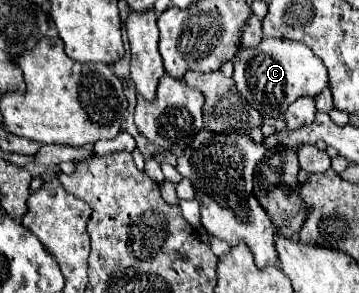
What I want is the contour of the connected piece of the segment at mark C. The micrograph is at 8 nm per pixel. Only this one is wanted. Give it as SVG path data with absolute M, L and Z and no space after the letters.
M265 37L259 45L241 49L237 53L233 69L237 91L249 101L253 109L257 109L261 115L271 117L279 117L287 109L287 105L291 105L299 97L319 95L329 81L323 61L305 43L293 39Z

